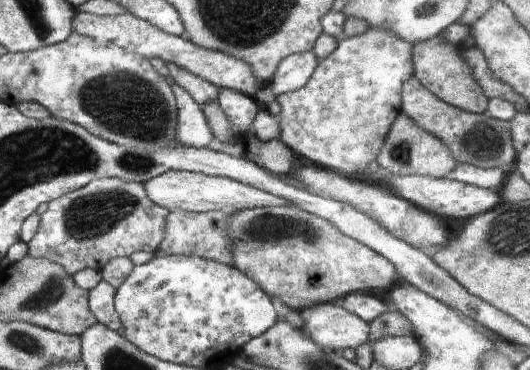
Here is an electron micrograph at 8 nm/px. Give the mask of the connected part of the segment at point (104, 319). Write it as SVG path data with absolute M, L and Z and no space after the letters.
M101 280L96 287L88 291L88 294L90 312L96 316L97 322L104 326L115 327L116 331L122 334L122 322L114 306L116 288L105 280Z

